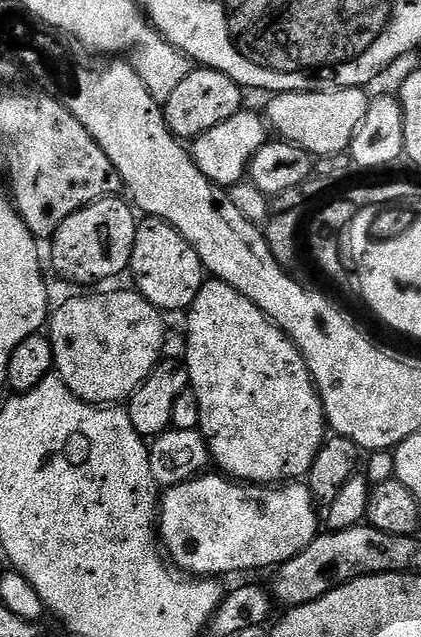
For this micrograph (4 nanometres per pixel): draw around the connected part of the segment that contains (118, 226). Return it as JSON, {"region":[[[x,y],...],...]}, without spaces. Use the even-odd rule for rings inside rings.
{"region":[[[123,198],[100,199],[91,203],[89,207],[66,217],[66,221],[62,221],[60,228],[53,233],[50,240],[52,267],[72,283],[100,283],[123,271],[125,274],[132,266],[137,226],[137,212]]]}

